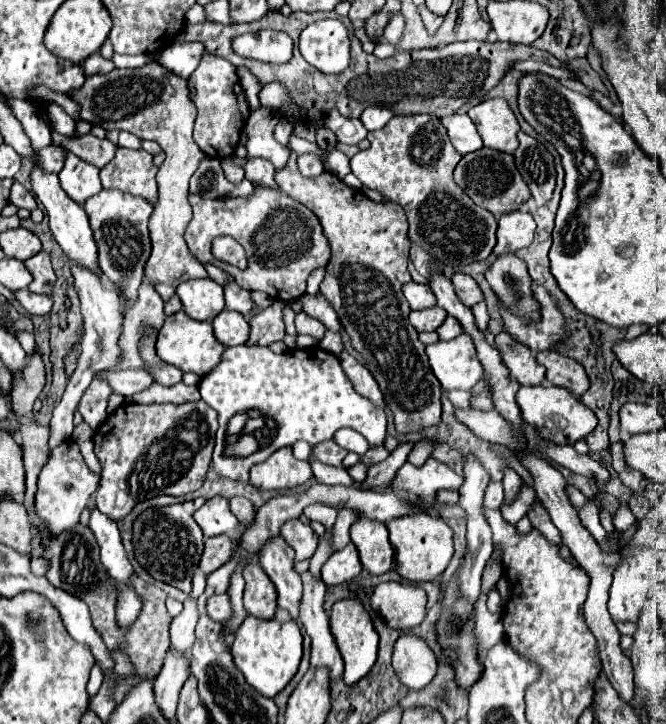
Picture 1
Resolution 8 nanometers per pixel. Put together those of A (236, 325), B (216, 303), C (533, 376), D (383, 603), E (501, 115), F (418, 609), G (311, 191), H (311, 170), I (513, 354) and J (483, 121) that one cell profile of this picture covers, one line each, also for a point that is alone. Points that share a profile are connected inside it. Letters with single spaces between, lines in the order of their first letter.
A
B
C I
D F
E J
G
H

